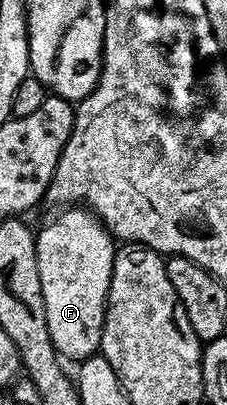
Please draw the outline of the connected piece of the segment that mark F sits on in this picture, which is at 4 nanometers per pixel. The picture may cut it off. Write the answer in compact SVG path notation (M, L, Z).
M64 207L57 213L60 214L36 233L42 299L46 303L46 327L50 327L50 339L57 354L79 363L100 348L104 307L118 245L104 222L91 209Z

